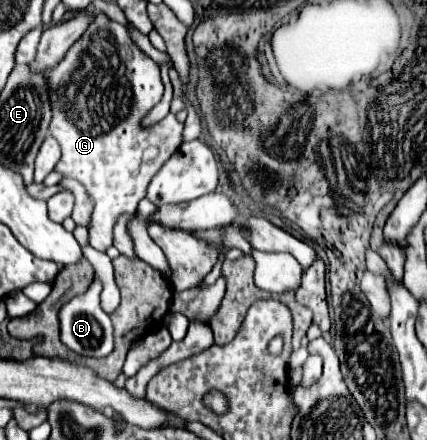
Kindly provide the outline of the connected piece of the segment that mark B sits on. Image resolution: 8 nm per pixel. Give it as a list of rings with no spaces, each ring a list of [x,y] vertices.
[[[95,279],[89,289],[71,301],[67,301],[59,309],[59,329],[61,329],[61,341],[75,353],[85,355],[85,357],[107,357],[115,343],[113,343],[113,325],[109,315],[101,309],[99,305],[99,293],[103,285],[99,279]]]

